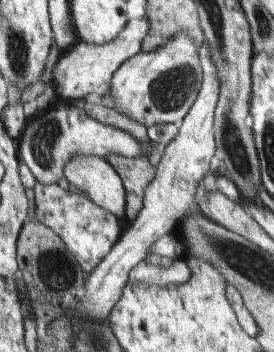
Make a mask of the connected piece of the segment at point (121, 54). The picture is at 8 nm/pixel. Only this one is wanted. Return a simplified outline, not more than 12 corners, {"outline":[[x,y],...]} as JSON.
{"outline":[[149,18],[103,44],[77,42],[51,72],[65,101],[97,94],[115,109],[111,78],[141,52]]}

